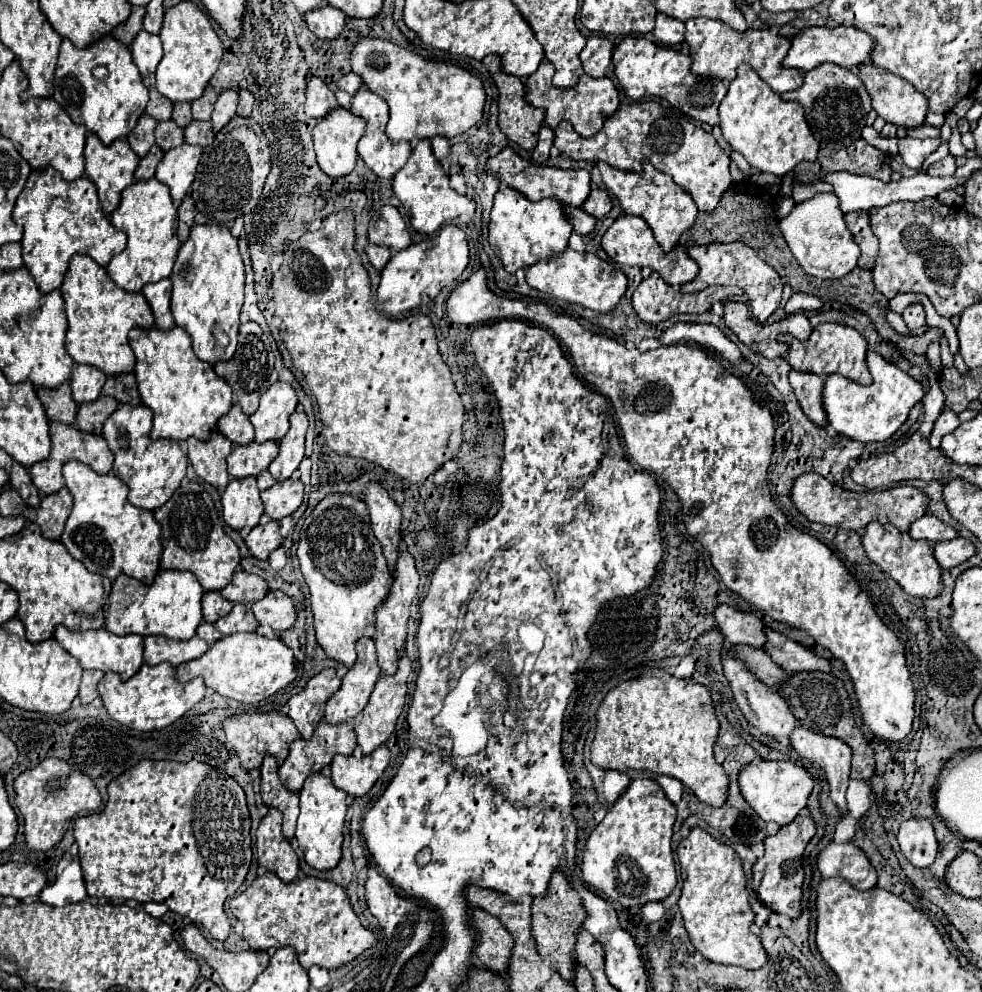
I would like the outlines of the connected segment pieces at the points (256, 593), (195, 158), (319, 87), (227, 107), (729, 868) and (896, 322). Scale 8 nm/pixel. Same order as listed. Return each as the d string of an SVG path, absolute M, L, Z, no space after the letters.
M236 571L234 579L220 593L230 603L250 605L250 603L264 599L264 595L268 593L268 583L258 575L250 575L246 571Z
M180 145L176 149L170 149L164 159L158 163L156 179L164 183L174 199L174 205L182 203L182 199L188 195L190 185L196 177L196 167L202 155L202 147L198 145Z
M312 77L308 81L306 89L306 115L314 119L326 117L336 107L336 97L332 89L318 77Z
M224 91L218 97L218 101L214 105L214 113L212 113L214 131L220 131L236 115L236 105L238 105L238 93L236 91Z
M694 827L678 847L678 861L684 881L678 907L694 947L714 963L762 969L768 963L768 953L750 931L756 915L748 905L746 875L736 851L710 837L704 829Z
M890 309L885 313L885 319L892 325L892 327L903 336L913 336L913 332L908 329L904 323L901 315L891 311Z

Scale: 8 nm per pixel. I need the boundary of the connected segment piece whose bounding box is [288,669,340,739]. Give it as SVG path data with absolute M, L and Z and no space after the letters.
M324 669L316 677L308 681L304 691L294 695L288 701L290 707L290 719L298 727L300 735L304 739L310 739L316 725L324 717L324 707L326 701L340 689L340 677L336 675L334 669Z

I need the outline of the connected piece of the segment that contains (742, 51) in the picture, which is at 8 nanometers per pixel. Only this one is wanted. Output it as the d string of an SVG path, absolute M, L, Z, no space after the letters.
M696 17L696 19L686 21L686 43L690 45L690 57L694 59L694 63L692 63L694 75L718 77L718 79L730 83L736 77L738 65L748 63L756 73L760 73L760 77L776 93L798 89L802 85L802 73L798 69L788 69L782 65L782 59L786 57L786 53L790 49L790 39L786 39L782 35L774 35L764 29L762 31L748 29L744 33L738 33L722 21Z

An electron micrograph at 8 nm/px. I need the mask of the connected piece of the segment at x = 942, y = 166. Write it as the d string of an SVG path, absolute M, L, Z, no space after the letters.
M948 155L948 157L944 157L942 161L938 161L938 163L930 165L926 173L928 173L928 175L934 175L934 177L946 177L946 175L954 175L954 171L956 171L954 157L952 157L952 155Z

